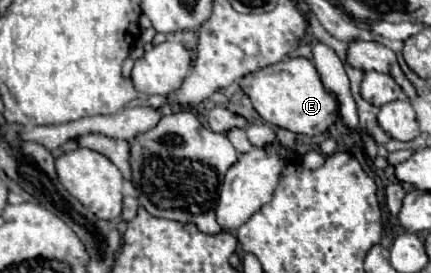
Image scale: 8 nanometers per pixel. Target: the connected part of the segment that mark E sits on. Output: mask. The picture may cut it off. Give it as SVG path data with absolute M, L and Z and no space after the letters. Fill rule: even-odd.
M287 57L275 65L267 65L249 73L241 81L241 89L249 95L255 111L271 125L301 133L307 137L323 135L337 119L337 101L321 83L313 61L303 57Z

